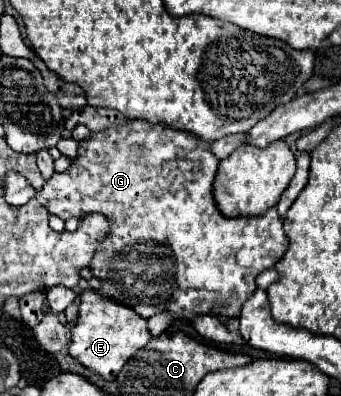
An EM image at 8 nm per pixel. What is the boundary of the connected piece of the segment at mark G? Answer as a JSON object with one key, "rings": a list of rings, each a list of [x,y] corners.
{"rings":[[[126,120],[120,126],[92,132],[88,140],[82,140],[78,160],[66,172],[54,174],[34,198],[62,220],[84,218],[86,214],[104,214],[108,218],[108,236],[90,264],[92,276],[102,282],[98,290],[102,296],[128,304],[146,320],[158,312],[172,312],[188,322],[200,314],[210,314],[226,324],[228,318],[238,318],[242,304],[254,294],[256,276],[284,256],[288,238],[276,208],[270,208],[260,218],[224,218],[212,198],[216,168],[218,158],[210,152],[210,142],[202,142],[190,132]]]}

